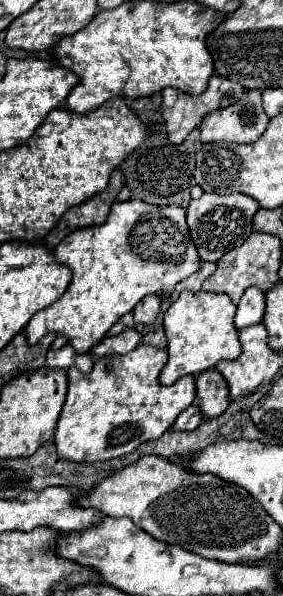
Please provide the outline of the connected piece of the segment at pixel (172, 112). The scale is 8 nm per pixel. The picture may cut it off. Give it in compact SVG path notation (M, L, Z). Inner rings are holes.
M213 76L209 80L207 90L203 94L199 94L199 96L189 96L189 94L185 94L181 90L165 88L161 94L163 94L163 116L165 116L165 122L167 122L169 140L173 144L181 144L187 138L187 134L201 124L203 116L207 116L209 112L215 112L215 110L221 110L221 108L227 108L227 106L239 102L245 92L247 90L243 86L239 86L239 84L235 84L235 82L227 80L227 78L221 78L221 76Z

